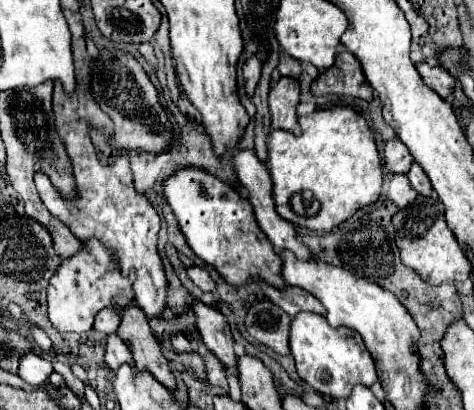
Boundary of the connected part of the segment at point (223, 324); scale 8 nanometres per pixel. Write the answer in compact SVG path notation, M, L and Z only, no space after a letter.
M196 300L192 304L192 310L196 312L196 326L198 332L208 346L208 350L228 368L236 370L236 354L234 354L234 338L230 332L230 326L222 312L216 308Z

